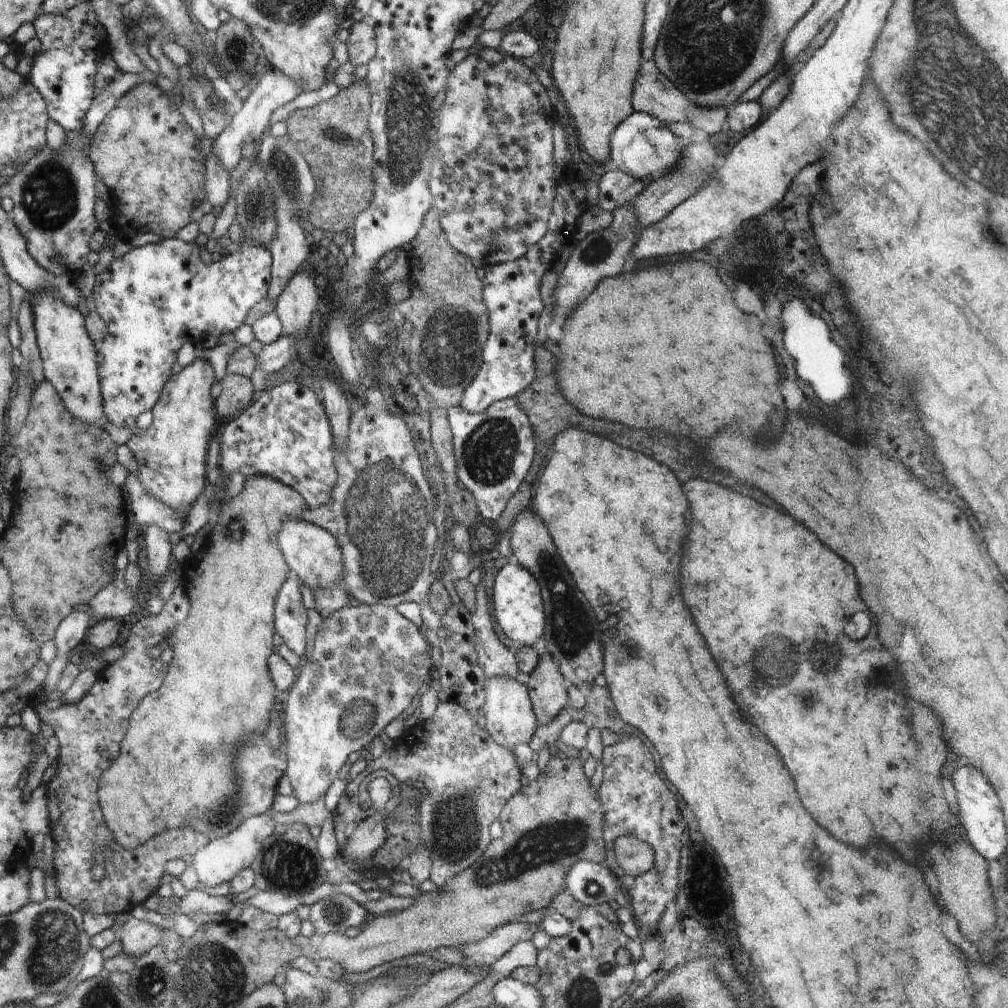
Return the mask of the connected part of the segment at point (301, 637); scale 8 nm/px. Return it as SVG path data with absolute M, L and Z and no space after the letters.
M296 576L291 577L278 592L278 599L274 604L274 625L277 626L284 645L302 658L306 644L308 610L302 606L300 584Z

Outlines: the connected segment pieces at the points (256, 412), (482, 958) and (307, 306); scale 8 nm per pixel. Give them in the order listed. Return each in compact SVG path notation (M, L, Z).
M284 382L270 390L263 390L246 408L241 416L234 416L222 430L222 443L220 444L220 454L222 462L220 472L223 477L236 472L245 478L248 476L266 476L282 482L287 486L292 486L310 508L318 508L326 502L330 502L330 492L336 484L336 468L334 468L334 456L332 432L330 422L323 404L318 401L316 394L310 386L305 387L297 382Z
M524 922L504 924L497 931L490 932L489 936L458 946L463 956L476 966L491 967L498 958L502 958L514 944L532 941L534 933L541 930L540 925Z
M298 272L286 286L275 312L284 326L286 336L304 336L309 330L306 326L312 320L314 306L318 302L318 292L309 274Z

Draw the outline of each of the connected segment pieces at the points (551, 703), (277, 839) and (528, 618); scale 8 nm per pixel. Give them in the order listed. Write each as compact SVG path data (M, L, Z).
M541 656L536 669L524 682L533 701L534 713L537 714L538 726L552 722L564 708L568 707L568 696L564 688L565 680L550 656Z
M292 823L286 832L266 838L252 860L251 868L258 880L254 888L298 896L298 894L310 894L324 884L328 864L321 856L320 850L316 850L316 840L312 838L310 832L308 826Z
M511 560L499 571L494 580L494 618L504 634L522 647L532 647L545 633L545 606L541 600L541 588L528 569Z

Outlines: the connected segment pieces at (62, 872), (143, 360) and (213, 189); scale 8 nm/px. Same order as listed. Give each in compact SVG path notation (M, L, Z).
M178 585L175 589L174 596L166 602L162 611L158 615L149 615L145 613L145 617L138 620L134 624L128 634L125 643L124 655L112 664L106 665L97 673L97 680L94 686L90 688L90 692L86 696L82 696L78 702L72 702L56 708L56 710L48 710L44 701L34 706L34 711L38 714L42 724L48 725L54 731L60 742L60 752L57 758L57 775L52 782L46 785L46 793L49 798L49 831L56 842L56 853L54 854L54 864L56 866L56 886L58 888L58 898L64 900L66 904L73 905L74 908L81 909L82 912L94 912L94 914L104 915L120 915L121 913L129 913L135 907L142 905L150 896L156 893L156 890L162 885L161 879L165 873L166 864L173 859L180 858L190 867L190 862L194 859L194 854L205 846L210 840L192 828L180 828L180 830L169 830L158 836L154 836L150 840L150 844L142 844L142 848L136 848L136 862L138 862L138 878L129 877L119 862L122 870L116 876L105 876L102 880L95 880L93 873L94 865L94 848L100 843L98 842L98 830L106 830L104 814L101 810L100 798L97 792L100 790L101 777L110 769L110 764L118 759L121 753L121 743L128 734L128 729L132 723L133 712L138 706L138 702L146 696L156 692L162 682L164 682L164 674L168 670L166 663L162 660L154 660L148 655L149 650L159 645L160 640L172 632L174 622L184 622L184 618L190 612L190 604L188 604L188 594Z
M170 238L159 241L156 244L146 244L140 248L133 248L130 252L124 254L120 258L114 258L108 268L105 268L100 274L96 275L96 282L94 284L94 290L92 290L91 296L96 304L96 313L106 324L107 334L102 342L101 347L98 350L98 356L101 357L100 361L100 374L102 393L104 394L104 410L108 421L116 426L129 425L134 427L134 420L140 416L143 412L152 411L152 406L156 406L158 400L161 397L163 391L162 386L165 386L166 380L172 377L172 364L176 360L176 352L182 348L182 344L190 342L197 344L196 338L204 338L206 334L212 334L212 336L220 337L224 334L233 333L248 316L248 310L258 304L262 298L266 295L266 284L270 284L270 264L272 258L270 258L270 252L268 249L247 246L240 243L237 250L223 256L218 262L212 262L211 264L204 264L200 260L200 248L196 246L196 243L188 243L178 238Z
M208 154L205 158L205 192L206 202L212 205L212 210L221 210L225 207L229 200L229 173L220 166L218 158L212 154Z

